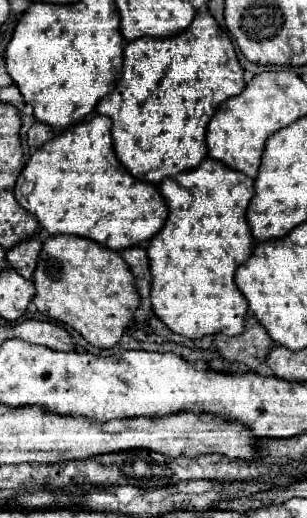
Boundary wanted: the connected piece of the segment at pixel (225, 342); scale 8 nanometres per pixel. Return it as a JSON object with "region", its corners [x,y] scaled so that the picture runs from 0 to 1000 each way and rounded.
{"region":[[[821,604],[801,608],[795,639],[762,651],[697,647],[697,666],[710,681],[743,697],[788,697],[814,712],[840,712],[860,701],[860,689],[893,670],[866,635],[827,616]]]}

